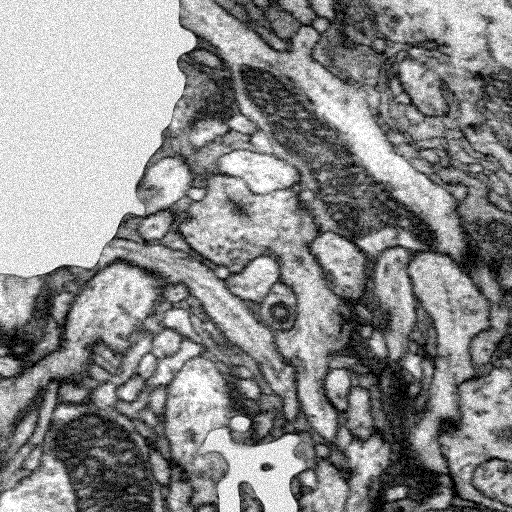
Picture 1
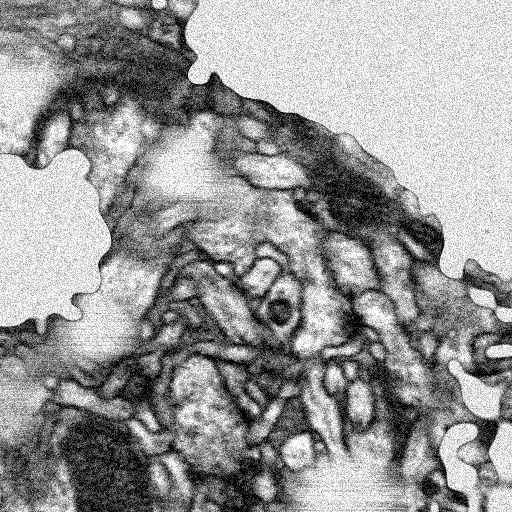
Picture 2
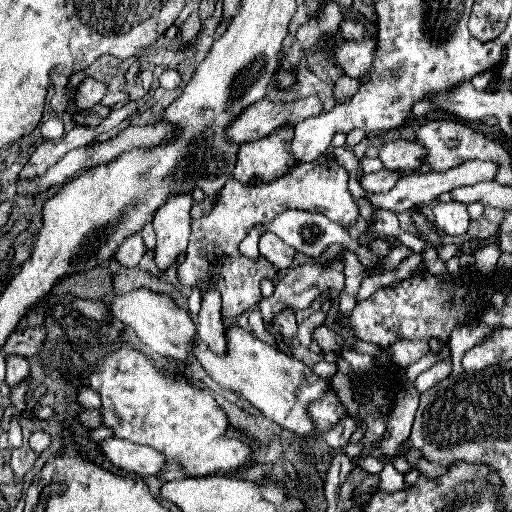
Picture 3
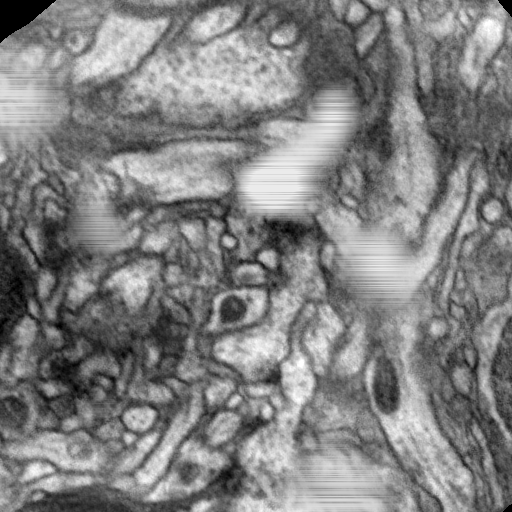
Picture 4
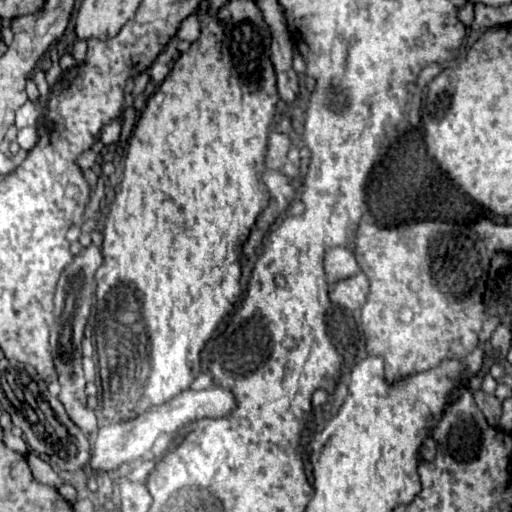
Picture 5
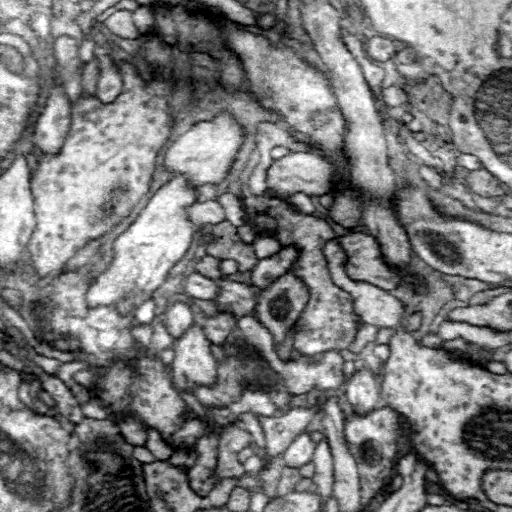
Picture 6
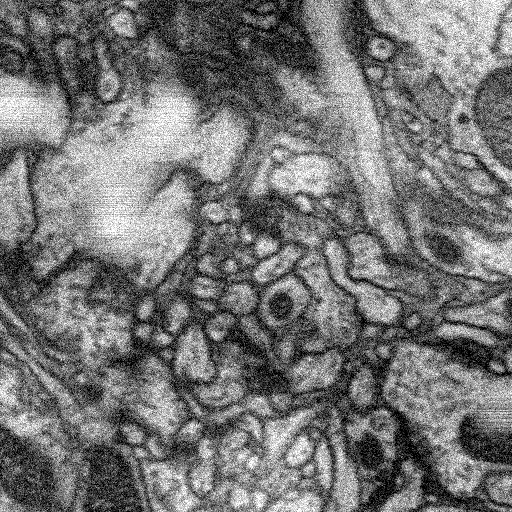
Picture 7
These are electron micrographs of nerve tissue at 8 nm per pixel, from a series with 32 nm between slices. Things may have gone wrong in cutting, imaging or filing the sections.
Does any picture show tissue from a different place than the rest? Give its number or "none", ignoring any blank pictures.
5

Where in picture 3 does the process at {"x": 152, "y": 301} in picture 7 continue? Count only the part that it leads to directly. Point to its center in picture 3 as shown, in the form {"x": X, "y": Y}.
{"x": 327, "y": 370}

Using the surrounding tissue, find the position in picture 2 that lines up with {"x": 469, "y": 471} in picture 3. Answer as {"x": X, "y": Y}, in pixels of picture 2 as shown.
{"x": 46, "y": 474}

